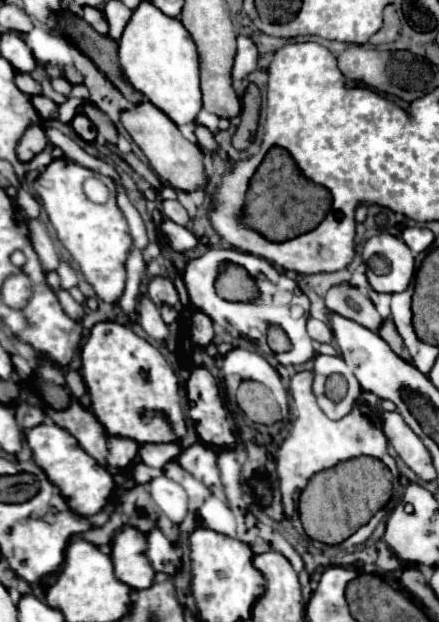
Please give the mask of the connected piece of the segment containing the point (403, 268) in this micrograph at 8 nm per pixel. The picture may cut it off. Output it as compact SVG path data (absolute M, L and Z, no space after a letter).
M377 234L363 246L363 256L367 258L367 262L371 260L369 252L375 252L373 256L387 258L389 264L389 270L385 274L367 272L369 284L375 292L403 292L411 284L415 274L415 258L403 240L391 234Z

